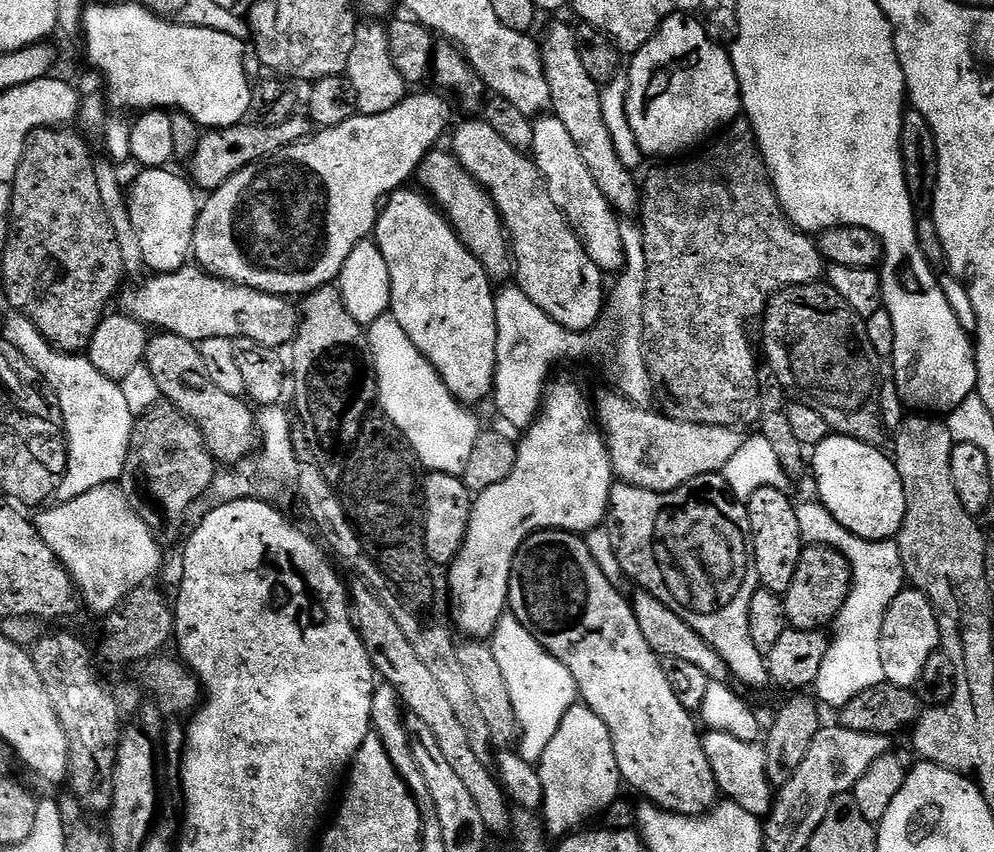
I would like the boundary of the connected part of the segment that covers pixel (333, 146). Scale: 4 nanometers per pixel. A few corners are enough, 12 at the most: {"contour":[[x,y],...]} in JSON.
{"contour":[[439,91],[238,170],[191,251],[229,284],[338,281],[453,123]]}

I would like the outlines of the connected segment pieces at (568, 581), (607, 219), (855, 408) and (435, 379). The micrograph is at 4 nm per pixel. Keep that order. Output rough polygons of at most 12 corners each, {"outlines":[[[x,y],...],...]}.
{"outlines":[[[536,532],[507,607],[574,674],[621,781],[718,800],[693,713],[583,535]],[[533,121],[530,154],[590,260],[624,267],[621,221],[566,126]],[[827,282],[764,309],[764,356],[833,433],[883,445],[865,320]],[[391,314],[367,329],[378,404],[428,472],[482,425]]]}

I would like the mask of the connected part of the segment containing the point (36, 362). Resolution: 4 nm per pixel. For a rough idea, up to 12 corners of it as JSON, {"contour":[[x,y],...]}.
{"contour":[[12,310],[3,339],[60,409],[60,502],[119,481],[134,418],[162,400],[142,363],[117,381]]}

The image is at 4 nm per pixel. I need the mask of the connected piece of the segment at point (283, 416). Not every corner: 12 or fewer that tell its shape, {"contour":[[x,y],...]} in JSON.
{"contour":[[280,406],[259,413],[262,443],[251,458],[217,471],[222,504],[271,501],[298,459],[292,420]]}

